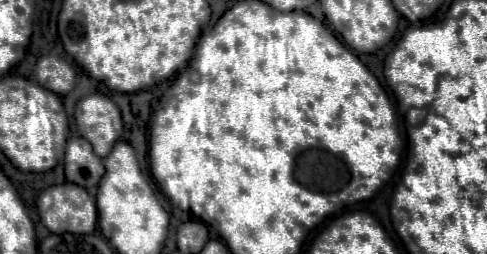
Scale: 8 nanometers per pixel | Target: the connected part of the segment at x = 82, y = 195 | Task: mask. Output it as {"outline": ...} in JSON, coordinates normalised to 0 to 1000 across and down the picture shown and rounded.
{"outline":[[[107,728],[82,772],[80,846],[92,894],[111,921],[175,925],[197,902],[197,807],[177,744],[160,728]]]}

